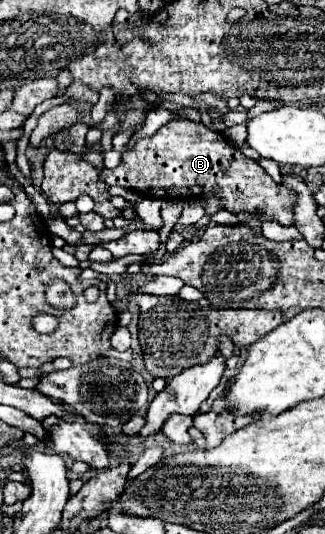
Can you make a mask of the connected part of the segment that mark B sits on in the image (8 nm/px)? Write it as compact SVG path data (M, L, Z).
M173 120L159 128L153 136L141 138L131 150L123 150L121 164L113 170L103 170L101 180L109 186L131 188L139 194L149 194L153 198L175 198L179 188L201 186L201 194L215 194L221 200L221 208L233 214L251 212L255 218L267 216L281 226L293 224L293 208L297 194L285 188L251 158L243 156L239 148L231 146L223 134L209 130L201 122Z

